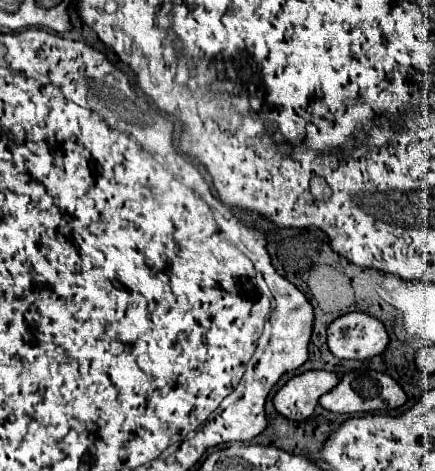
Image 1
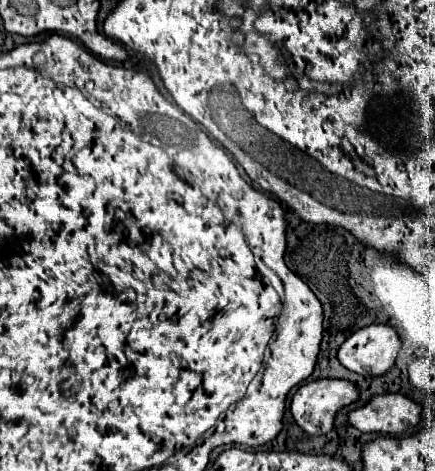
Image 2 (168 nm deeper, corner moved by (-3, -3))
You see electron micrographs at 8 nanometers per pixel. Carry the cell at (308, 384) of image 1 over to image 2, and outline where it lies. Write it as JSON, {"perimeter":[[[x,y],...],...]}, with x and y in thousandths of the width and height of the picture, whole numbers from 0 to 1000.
{"perimeter":[[[720,807],[678,832],[669,879],[706,921],[752,921],[766,913],[770,879],[821,849],[825,828],[802,807]]]}

